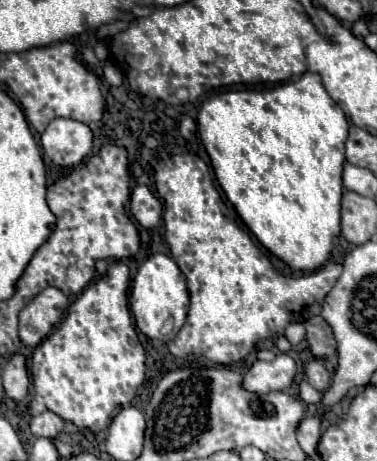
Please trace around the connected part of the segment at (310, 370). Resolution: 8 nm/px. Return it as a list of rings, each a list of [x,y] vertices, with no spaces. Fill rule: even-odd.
[[[312,360],[304,366],[304,374],[306,374],[306,380],[320,392],[324,392],[328,386],[330,386],[330,374],[328,370],[324,368],[324,364],[320,364],[318,360]]]

